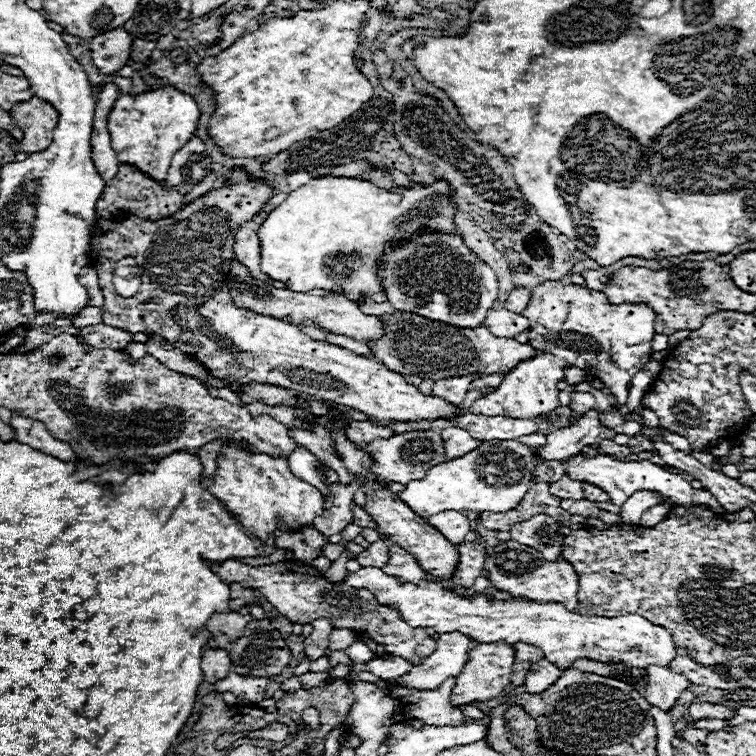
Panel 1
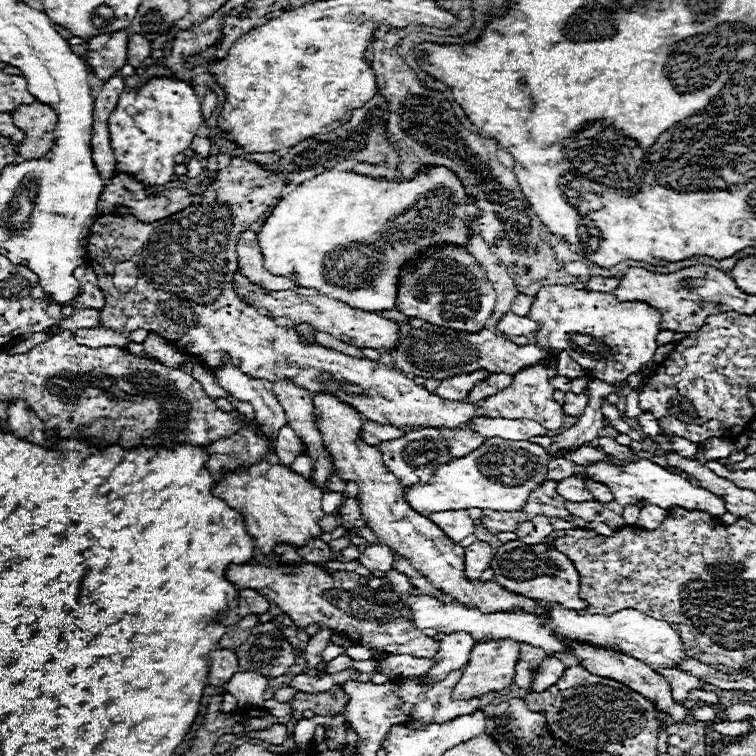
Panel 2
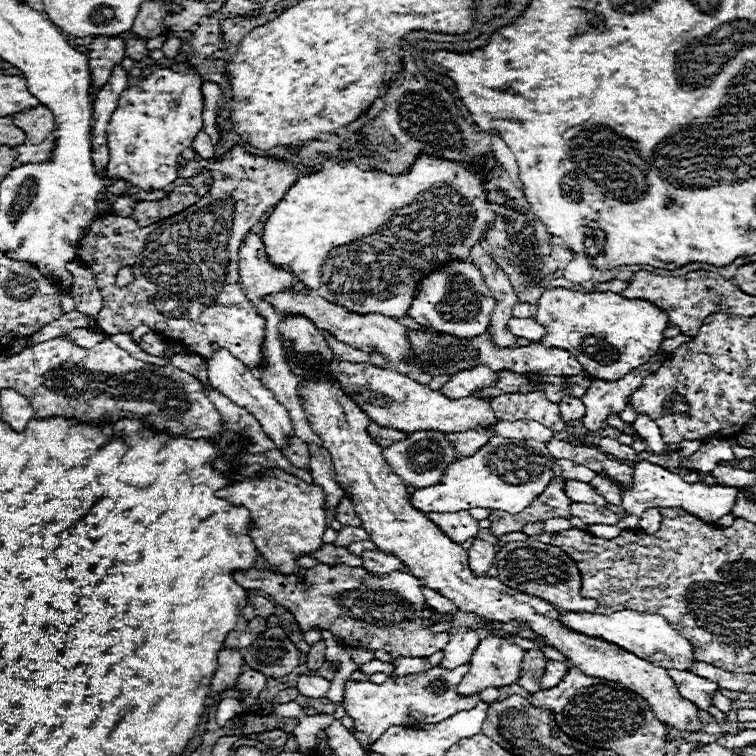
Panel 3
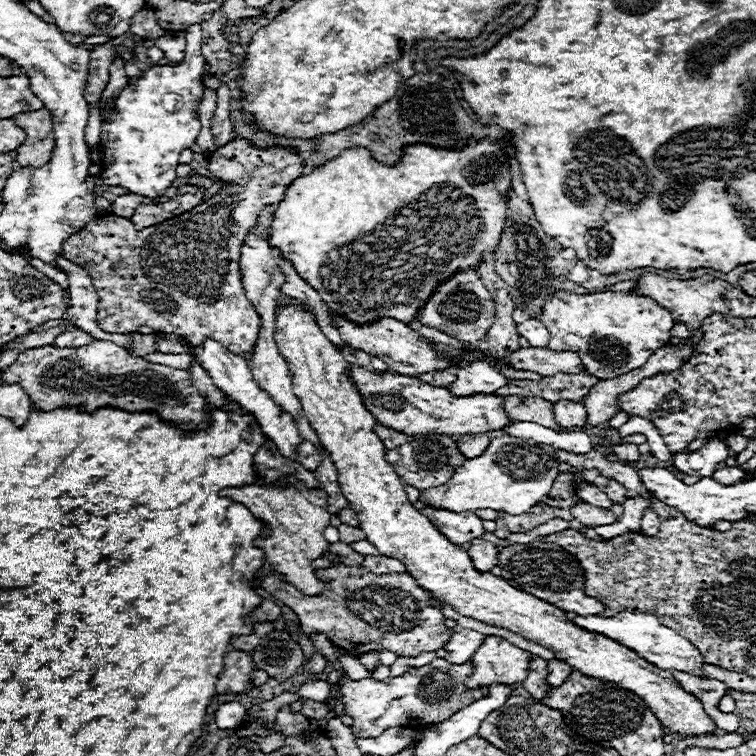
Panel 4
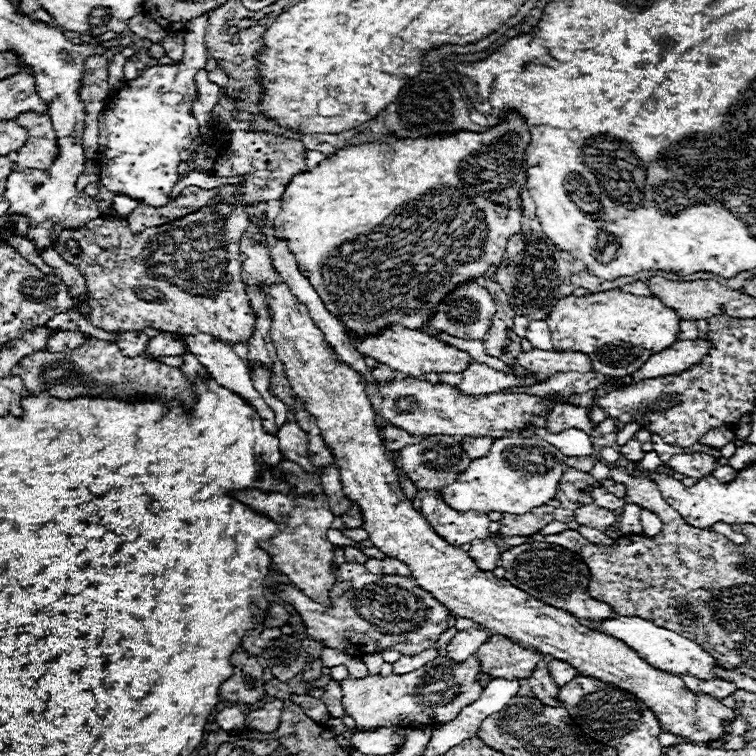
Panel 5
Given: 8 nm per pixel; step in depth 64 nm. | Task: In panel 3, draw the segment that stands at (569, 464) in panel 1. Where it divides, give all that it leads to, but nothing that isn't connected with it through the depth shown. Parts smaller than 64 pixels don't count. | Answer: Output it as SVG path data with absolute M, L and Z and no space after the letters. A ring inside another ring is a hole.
M638 462L634 468L634 486L628 490L622 490L622 508L626 510L628 518L622 518L616 525L593 524L588 526L588 531L593 535L602 539L612 539L618 536L622 530L636 530L638 522L640 522L640 514L646 508L682 508L686 512L690 512L692 516L700 518L702 522L718 522L722 516L732 514L732 508L736 504L738 498L738 488L732 486L722 486L720 488L720 496L724 500L718 500L718 484L708 486L704 482L696 482L696 484L688 484L684 482L678 474L668 472L662 466L650 464L650 462Z

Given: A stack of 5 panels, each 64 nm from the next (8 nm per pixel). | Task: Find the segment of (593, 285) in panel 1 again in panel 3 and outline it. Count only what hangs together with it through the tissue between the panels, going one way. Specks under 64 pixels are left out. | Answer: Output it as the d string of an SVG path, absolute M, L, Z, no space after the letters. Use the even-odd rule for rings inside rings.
M610 280L610 282L604 282L604 284L596 284L596 290L598 292L622 292L626 288L628 282L622 282L622 280Z

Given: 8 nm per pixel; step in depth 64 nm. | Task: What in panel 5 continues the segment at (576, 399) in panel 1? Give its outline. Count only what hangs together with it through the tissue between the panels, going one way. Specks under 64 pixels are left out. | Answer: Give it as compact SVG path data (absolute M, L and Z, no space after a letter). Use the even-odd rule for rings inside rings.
M556 404L550 410L548 422L544 428L548 432L564 432L566 428L582 428L586 434L592 434L594 424L592 424L586 408L572 406L572 404Z

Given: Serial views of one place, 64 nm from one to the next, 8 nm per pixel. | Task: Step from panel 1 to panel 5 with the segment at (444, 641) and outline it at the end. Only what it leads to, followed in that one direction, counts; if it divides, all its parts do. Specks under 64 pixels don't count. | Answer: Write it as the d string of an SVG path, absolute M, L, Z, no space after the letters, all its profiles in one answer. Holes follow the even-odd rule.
M468 628L468 630L462 630L462 632L456 632L456 636L452 638L452 642L446 646L448 650L448 656L452 660L466 660L468 656L476 654L478 648L490 638L490 634L482 628Z

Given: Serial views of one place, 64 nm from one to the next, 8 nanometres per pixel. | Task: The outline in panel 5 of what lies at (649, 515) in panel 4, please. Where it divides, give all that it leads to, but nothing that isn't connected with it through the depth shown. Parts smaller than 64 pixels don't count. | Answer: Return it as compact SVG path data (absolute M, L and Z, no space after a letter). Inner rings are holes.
M642 510L640 522L642 522L642 528L644 528L644 534L646 534L646 536L656 536L656 534L662 530L662 520L660 520L660 516L656 516L656 514L650 512L650 510Z

